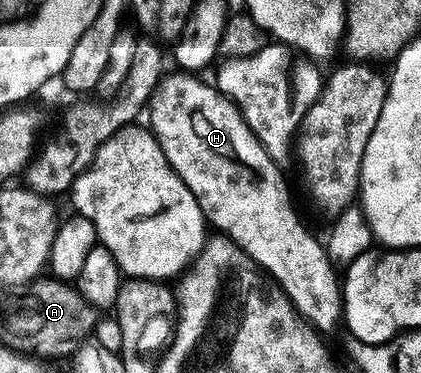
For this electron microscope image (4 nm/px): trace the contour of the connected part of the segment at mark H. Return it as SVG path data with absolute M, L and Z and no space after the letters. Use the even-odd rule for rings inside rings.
M174 71L171 77L170 74L163 76L150 97L148 106L148 125L154 138L160 143L176 175L180 175L188 191L196 195L196 203L200 203L200 211L207 222L213 228L215 225L218 228L215 230L221 236L244 250L255 265L265 272L267 278L282 288L284 295L288 295L288 299L294 304L294 310L307 325L322 335L332 332L340 325L340 318L343 316L342 290L339 274L334 274L335 263L330 260L325 244L321 240L318 242L298 219L290 203L282 173L278 170L281 169L279 162L270 158L234 102L218 92L213 84L205 85L198 77L201 76L191 75L186 71Z

